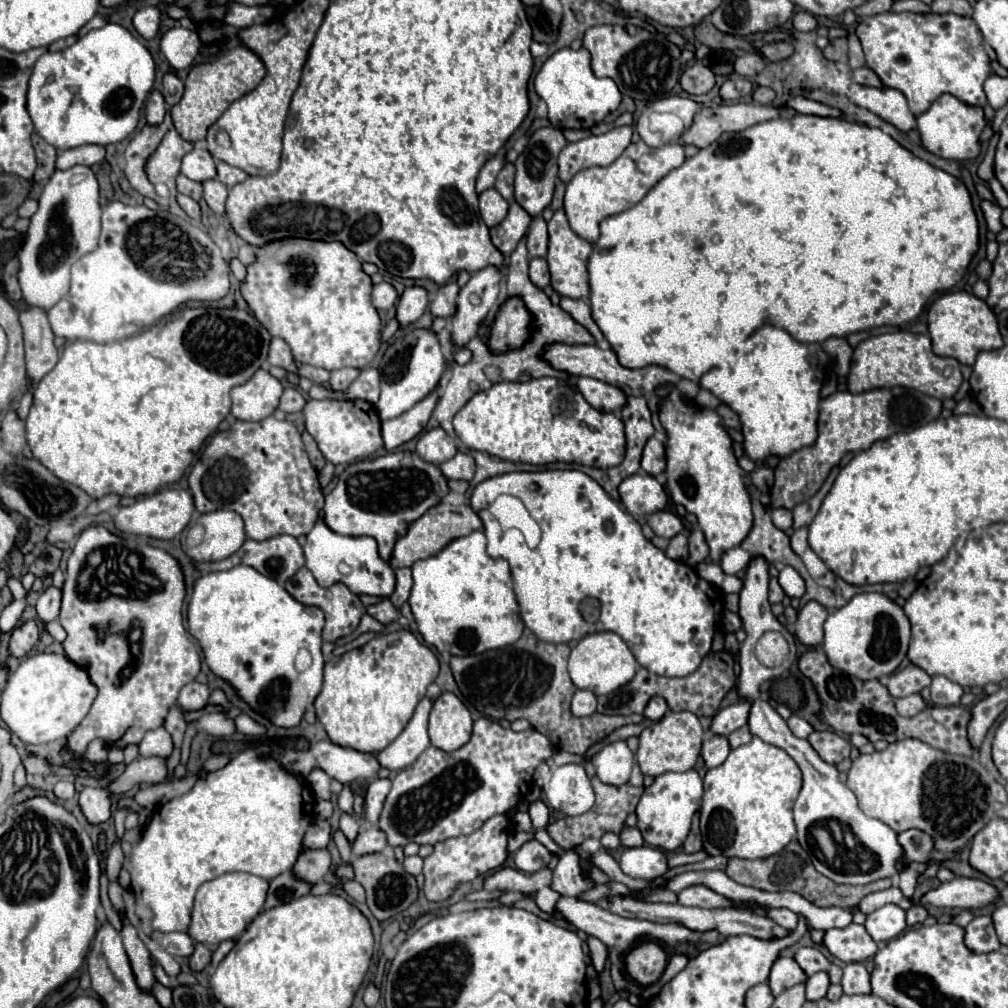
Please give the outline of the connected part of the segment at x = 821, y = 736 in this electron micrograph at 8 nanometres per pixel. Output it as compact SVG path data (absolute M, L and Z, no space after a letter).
M811 732L807 742L827 764L839 764L851 752L851 744L833 732Z

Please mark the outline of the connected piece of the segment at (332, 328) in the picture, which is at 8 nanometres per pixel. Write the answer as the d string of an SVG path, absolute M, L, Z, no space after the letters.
M283 240L281 244L265 244L265 248L257 248L255 254L257 254L257 262L247 268L247 280L241 286L241 294L247 300L251 312L257 316L257 320L261 320L261 324L269 330L269 334L283 338L291 346L295 360L301 364L311 364L311 366L325 368L325 370L339 370L345 366L359 368L359 370L367 368L381 346L381 320L379 320L379 314L373 308L371 296L369 296L369 292L373 288L371 278L361 270L361 262L357 260L357 256L353 256L353 252L349 252L343 244L337 244L337 242L325 244L325 242L313 242L313 240Z

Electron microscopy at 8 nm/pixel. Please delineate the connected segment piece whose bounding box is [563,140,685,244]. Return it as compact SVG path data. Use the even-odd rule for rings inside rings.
M643 140L633 142L625 148L625 152L605 168L585 168L577 172L565 190L563 210L567 214L571 230L587 242L597 242L599 238L599 222L607 216L629 210L661 176L667 176L673 168L679 168L685 162L681 144L667 144L663 148L651 148Z

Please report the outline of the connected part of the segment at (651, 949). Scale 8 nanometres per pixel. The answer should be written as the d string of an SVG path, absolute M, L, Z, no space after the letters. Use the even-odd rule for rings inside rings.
M645 942L635 946L625 956L627 974L641 986L657 982L667 966L667 956L657 942Z

